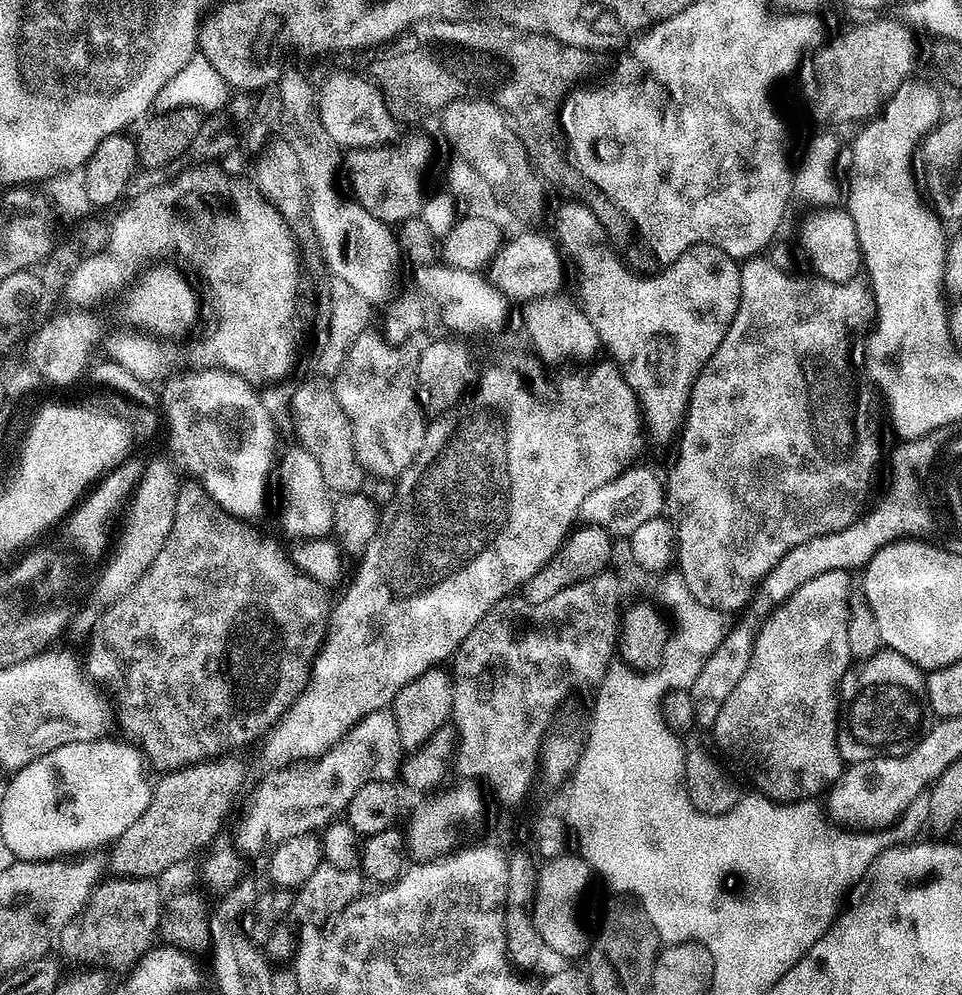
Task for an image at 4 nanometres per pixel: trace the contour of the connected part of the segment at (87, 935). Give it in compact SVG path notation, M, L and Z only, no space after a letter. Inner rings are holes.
M108 878L97 884L82 911L62 930L58 952L74 966L95 966L127 974L158 940L162 896L155 879ZM112 879L112 880L111 880Z

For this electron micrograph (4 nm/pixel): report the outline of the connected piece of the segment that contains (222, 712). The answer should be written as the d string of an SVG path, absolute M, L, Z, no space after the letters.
M191 482L192 484L181 483L176 493L176 505L174 506L174 520L170 526L170 532L166 538L162 550L158 550L158 556L154 558L154 562L146 570L146 574L142 574L142 578L130 589L118 602L111 604L105 612L99 613L96 628L93 630L88 644L88 666L86 664L87 678L93 685L105 688L112 695L112 704L116 707L116 720L120 723L120 728L124 731L122 734L125 741L131 742L143 753L143 759L153 764L157 768L157 773L177 772L180 768L189 768L192 764L202 764L206 760L214 760L217 758L227 757L229 754L236 754L239 748L244 748L247 744L252 744L256 739L267 737L268 733L276 727L276 723L285 716L292 703L302 694L302 690L308 685L308 680L312 677L312 663L316 661L316 653L320 650L320 645L324 643L324 637L328 634L328 621L330 619L330 600L328 604L329 593L314 578L310 578L305 572L300 571L292 562L292 557L287 551L280 549L280 544L272 536L263 536L256 528L251 528L251 523L245 522L243 519L232 516L228 512L222 511L213 500L208 497L208 491L204 489L204 485L199 482Z

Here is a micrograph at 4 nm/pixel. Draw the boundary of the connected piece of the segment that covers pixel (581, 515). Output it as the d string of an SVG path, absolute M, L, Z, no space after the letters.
M644 466L625 467L610 482L590 490L582 500L577 512L579 521L586 526L601 528L608 535L630 538L634 530L644 522L657 519L666 508L666 492L663 481Z

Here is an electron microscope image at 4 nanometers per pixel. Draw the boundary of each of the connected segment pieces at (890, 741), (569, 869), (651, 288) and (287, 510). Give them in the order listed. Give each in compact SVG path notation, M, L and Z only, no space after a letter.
M891 650L878 651L868 660L859 661L855 666L849 667L846 675L840 680L836 749L840 751L841 761L857 764L879 756L906 754L920 741L929 720L930 709L925 673L916 664L911 664L902 654Z
M578 854L554 857L540 868L532 921L536 924L538 934L542 934L542 942L546 942L550 950L558 950L558 954L569 958L583 957L587 953L590 936L584 933L584 928L576 917L576 903L579 902L588 879L593 879L593 876L592 867Z
M571 202L572 204L564 204L560 208L560 217L556 220L556 232L559 243L567 252L567 255L576 257L576 264L580 270L580 296L579 303L584 309L586 318L590 318L590 322L594 325L594 330L598 330L598 338L600 339L600 347L606 353L609 352L611 363L615 364L617 370L622 374L622 378L628 383L635 403L644 411L644 424L648 427L648 436L656 444L664 444L668 439L675 437L679 433L683 422L684 413L688 411L688 399L692 393L692 383L696 381L696 376L704 369L704 365L708 363L708 359L714 354L714 350L718 350L718 346L722 342L722 338L726 334L726 330L730 326L730 322L734 318L734 314L738 310L738 302L740 301L740 264L730 254L726 254L718 246L713 244L694 244L691 248L685 250L673 264L669 264L664 272L655 274L640 274L633 272L629 265L618 255L615 256L611 252L613 249L607 243L599 244L595 240L596 232L601 231L598 218L594 218L594 214L579 202Z
M293 446L283 449L278 460L278 476L284 487L284 509L280 512L280 528L292 542L323 540L332 532L334 522L334 493L326 486L322 470L314 456L305 448Z

